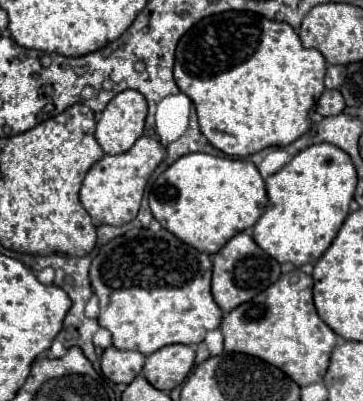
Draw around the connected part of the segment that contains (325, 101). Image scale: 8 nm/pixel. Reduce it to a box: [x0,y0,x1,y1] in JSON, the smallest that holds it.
[317,90,345,116]

